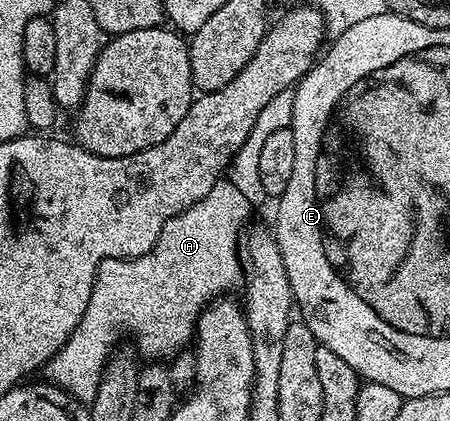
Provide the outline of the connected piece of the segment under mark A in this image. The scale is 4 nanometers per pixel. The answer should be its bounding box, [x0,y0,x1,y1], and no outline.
[47,180,254,404]

